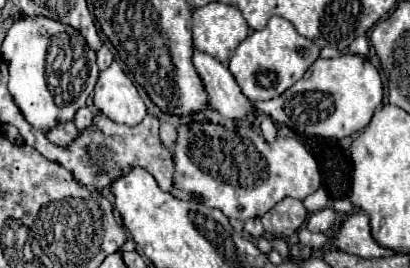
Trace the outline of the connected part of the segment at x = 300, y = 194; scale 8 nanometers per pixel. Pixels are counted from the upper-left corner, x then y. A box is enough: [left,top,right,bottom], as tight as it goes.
[171,123,321,221]

